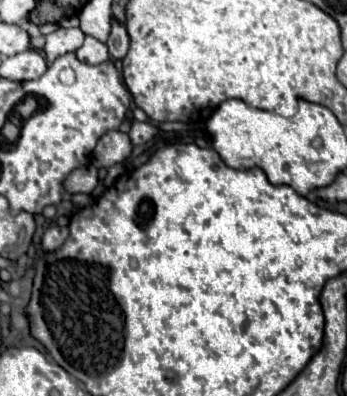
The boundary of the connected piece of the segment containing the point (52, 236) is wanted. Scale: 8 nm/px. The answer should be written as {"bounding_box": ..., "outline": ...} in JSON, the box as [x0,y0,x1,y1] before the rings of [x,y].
{"bounding_box":[42,225,68,253],"outline":[[[56,225],[48,227],[46,233],[44,233],[44,237],[42,237],[42,249],[44,249],[44,253],[46,251],[56,251],[58,247],[62,247],[62,243],[66,241],[66,237],[68,237],[68,227],[56,227]]]}

